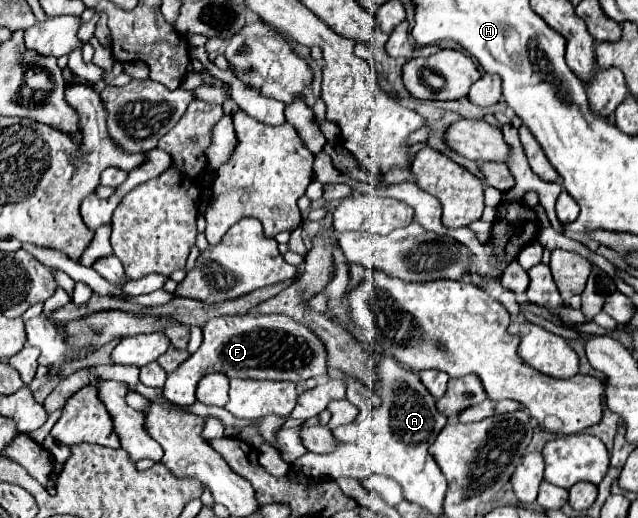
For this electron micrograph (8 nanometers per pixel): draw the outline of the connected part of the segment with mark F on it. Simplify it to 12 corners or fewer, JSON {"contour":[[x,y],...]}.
{"contour":[[285,314],[213,318],[163,396],[197,402],[197,382],[327,376],[311,328]]}

